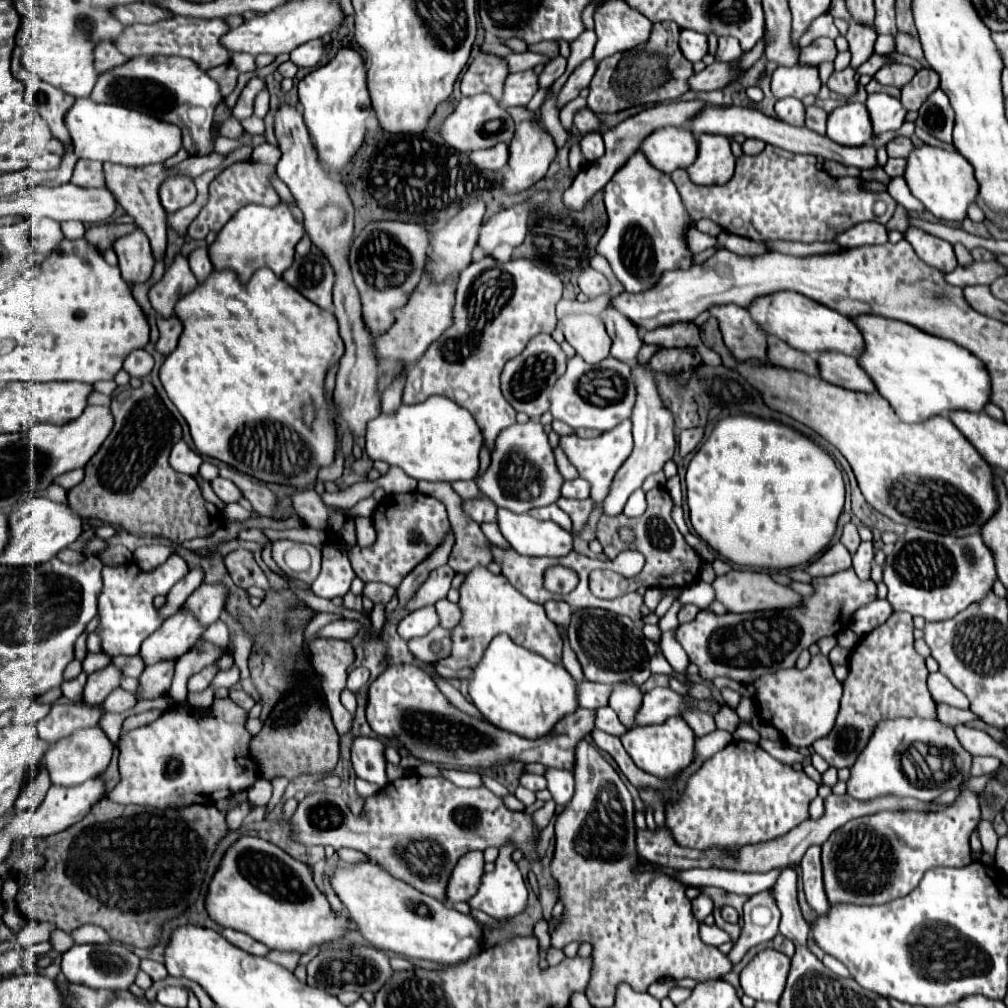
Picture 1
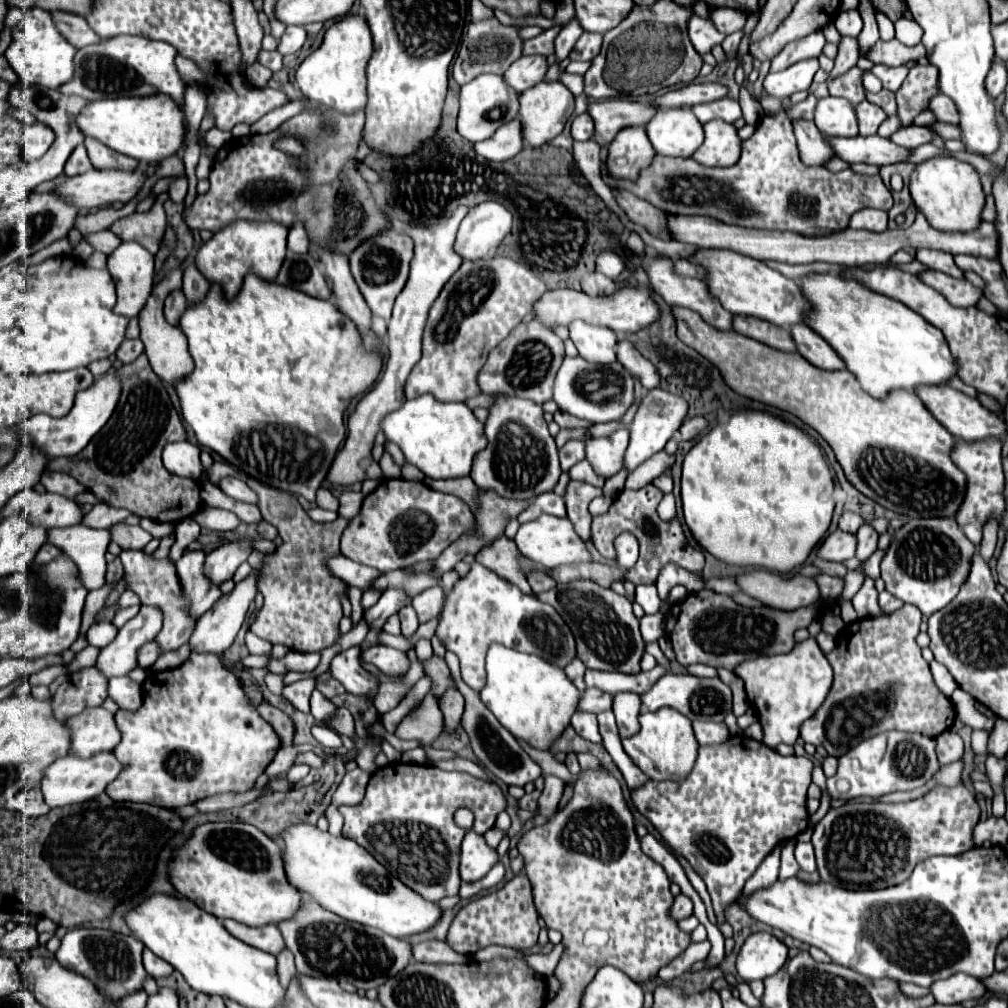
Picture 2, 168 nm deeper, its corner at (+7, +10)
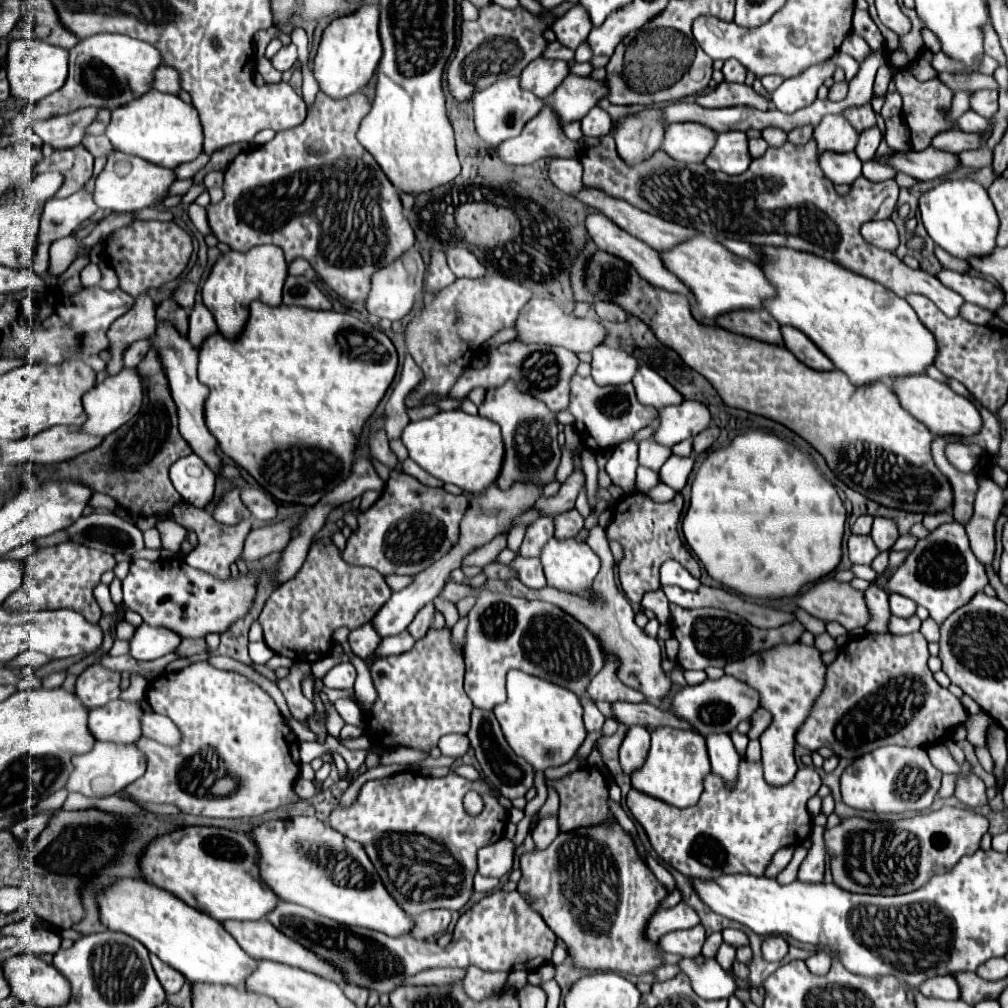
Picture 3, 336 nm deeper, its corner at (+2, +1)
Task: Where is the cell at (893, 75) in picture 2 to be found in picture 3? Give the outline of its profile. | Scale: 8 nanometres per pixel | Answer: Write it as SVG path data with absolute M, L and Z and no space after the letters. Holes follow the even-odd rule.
M887 92L885 94L885 104L881 108L883 116L891 116L891 114L901 114L901 96L895 92Z

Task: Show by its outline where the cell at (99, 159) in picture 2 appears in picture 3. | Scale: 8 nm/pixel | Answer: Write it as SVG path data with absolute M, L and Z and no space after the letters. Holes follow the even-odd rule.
M91 136L91 138L83 138L81 142L95 158L109 158L113 154L113 146L105 136Z

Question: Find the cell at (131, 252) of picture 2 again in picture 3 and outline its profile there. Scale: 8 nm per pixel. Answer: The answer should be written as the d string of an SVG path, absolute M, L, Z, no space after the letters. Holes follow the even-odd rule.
M143 292L143 294L135 296L135 304L131 306L131 310L127 314L123 314L121 318L117 318L117 322L107 332L111 338L109 352L113 354L111 362L107 364L107 372L111 376L115 376L123 370L125 348L135 340L143 340L143 338L151 336L151 330L155 330L155 326L157 326L155 302L147 292Z

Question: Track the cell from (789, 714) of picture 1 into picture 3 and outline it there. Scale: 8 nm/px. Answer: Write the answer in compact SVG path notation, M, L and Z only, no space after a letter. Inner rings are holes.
M797 642L795 646L775 646L767 654L755 654L755 658L743 658L743 662L731 662L725 668L725 674L745 682L761 696L761 708L769 710L773 720L771 726L761 734L763 748L763 770L765 778L773 786L791 782L797 772L795 764L795 734L799 726L809 718L813 704L825 688L827 666L821 658L821 652L815 646L805 646Z

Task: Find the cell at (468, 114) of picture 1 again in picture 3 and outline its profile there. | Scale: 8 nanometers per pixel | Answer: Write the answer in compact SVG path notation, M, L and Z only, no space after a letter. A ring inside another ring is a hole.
M505 78L497 80L495 84L487 86L485 90L479 90L471 98L473 102L473 118L475 118L475 130L479 138L491 146L497 148L501 142L509 140L511 136L519 136L523 126L543 108L543 102L535 98L533 94L527 94L519 88L519 78Z

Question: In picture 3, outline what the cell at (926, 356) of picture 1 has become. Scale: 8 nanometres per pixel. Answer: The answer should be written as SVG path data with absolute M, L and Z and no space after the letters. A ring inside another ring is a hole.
M769 246L769 250L775 250L777 260L775 266L771 266L771 270L763 272L767 274L767 278L771 278L771 282L775 282L779 298L775 298L775 302L771 302L767 310L779 324L791 324L805 336L809 336L829 356L837 370L845 372L855 386L863 388L879 380L891 382L895 378L921 376L927 374L927 368L935 364L935 358L939 354L937 340L903 298L879 286L879 282L871 282L869 278L849 272L837 262L797 250L783 250L773 246Z

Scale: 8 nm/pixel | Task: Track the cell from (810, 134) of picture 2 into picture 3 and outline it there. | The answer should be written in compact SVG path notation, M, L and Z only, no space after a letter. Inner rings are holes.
M819 152L819 168L827 180L837 184L851 184L861 176L861 160L855 152Z

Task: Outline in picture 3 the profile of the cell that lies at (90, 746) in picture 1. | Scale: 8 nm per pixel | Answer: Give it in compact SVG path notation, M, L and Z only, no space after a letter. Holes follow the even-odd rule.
M111 700L107 706L89 712L89 730L95 740L113 744L133 744L141 736L139 704Z

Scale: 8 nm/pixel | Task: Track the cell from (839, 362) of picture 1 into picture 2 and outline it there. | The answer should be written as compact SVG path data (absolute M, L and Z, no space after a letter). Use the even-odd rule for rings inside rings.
M794 325L794 329L790 329L794 343L798 345L798 353L802 357L806 357L814 367L826 369L826 371L836 371L836 369L844 369L844 361L838 357L838 353L818 335L814 333L810 327L806 325Z

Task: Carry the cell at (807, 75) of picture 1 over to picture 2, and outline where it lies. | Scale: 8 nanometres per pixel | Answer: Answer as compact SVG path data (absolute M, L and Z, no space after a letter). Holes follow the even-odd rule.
M806 59L790 65L784 71L768 73L764 79L764 91L776 99L790 97L796 91L806 91L818 69L818 59Z

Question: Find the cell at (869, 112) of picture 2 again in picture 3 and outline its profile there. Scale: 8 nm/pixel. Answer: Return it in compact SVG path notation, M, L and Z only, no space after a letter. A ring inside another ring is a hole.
M871 126L871 128L863 130L863 132L859 134L859 142L857 142L857 146L855 146L857 156L859 156L863 162L871 160L871 158L875 156L875 152L877 152L877 146L879 146L881 140L883 140L883 134L881 134L879 126Z

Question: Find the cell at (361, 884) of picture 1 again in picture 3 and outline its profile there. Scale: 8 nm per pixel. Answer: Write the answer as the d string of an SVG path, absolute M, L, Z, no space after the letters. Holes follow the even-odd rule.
M297 816L291 820L271 820L261 826L257 826L253 832L253 838L259 846L259 854L263 858L263 880L283 898L285 902L301 904L317 914L323 914L325 918L331 918L335 922L343 922L349 926L361 926L369 930L383 932L387 936L405 936L411 934L415 928L413 918L405 914L405 910L393 900L393 896L383 886L379 874L375 872L369 856L365 854L363 846L355 840L345 838L331 826L323 824L317 818L311 816Z

